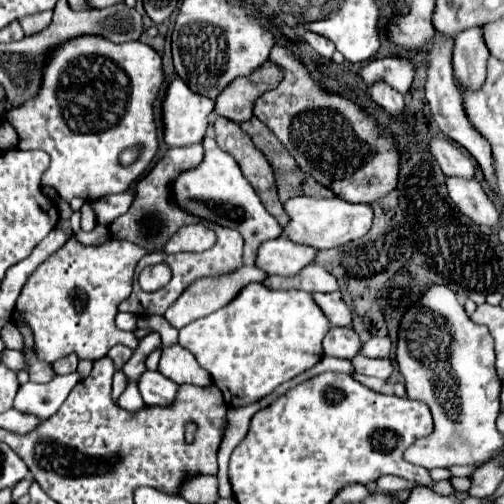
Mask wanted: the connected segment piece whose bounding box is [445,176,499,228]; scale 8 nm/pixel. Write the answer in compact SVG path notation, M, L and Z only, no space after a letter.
M449 176L445 184L447 184L447 192L453 204L459 208L461 214L469 216L473 222L483 224L487 228L497 226L499 212L475 178Z

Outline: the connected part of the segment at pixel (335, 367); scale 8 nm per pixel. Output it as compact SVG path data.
M323 356L319 364L315 364L311 370L307 370L305 374L301 374L299 378L301 378L301 382L303 382L303 380L307 380L307 378L311 378L311 376L321 374L321 372L347 372L347 374L349 374L351 370L353 370L353 366L351 366L351 362L349 362L349 360Z

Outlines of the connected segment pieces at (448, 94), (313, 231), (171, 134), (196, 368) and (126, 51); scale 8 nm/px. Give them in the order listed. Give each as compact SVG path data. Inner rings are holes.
M435 34L435 44L437 48L431 50L429 54L429 68L427 68L427 84L425 84L425 90L427 90L427 100L429 100L429 106L431 106L431 114L433 114L433 120L437 122L437 126L441 128L441 132L455 140L457 144L461 144L479 164L487 184L491 186L491 190L497 194L497 184L495 184L495 164L493 164L493 154L491 154L491 144L487 142L487 138L471 124L471 120L467 118L465 114L465 108L463 108L463 94L459 92L455 80L453 80L453 68L451 68L451 46L453 46L453 40L451 38L445 38L443 34Z
M295 196L283 204L289 222L283 228L283 236L295 244L313 246L319 250L341 246L349 240L361 238L373 220L373 210L367 204L349 204L337 196L333 198L311 198L311 196Z
M179 76L173 78L163 98L163 138L167 146L201 142L213 106L211 98L195 94Z
M181 344L161 346L159 372L177 384L195 384L195 386L211 384L209 372L203 370L195 360L195 356L189 350L183 350Z
M85 36L59 46L45 66L43 88L35 100L25 102L21 108L11 108L7 120L15 126L19 134L21 150L43 150L51 156L51 164L43 174L43 186L51 186L57 194L71 202L73 198L83 198L93 202L101 196L119 194L137 182L147 166L151 164L159 142L153 122L153 100L163 82L161 56L143 42L111 44L105 38ZM131 146L139 146L139 156L133 164L123 166L119 154Z

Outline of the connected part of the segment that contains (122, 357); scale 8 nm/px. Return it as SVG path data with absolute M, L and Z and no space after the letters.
M117 344L117 346L113 346L113 348L107 352L107 356L109 356L109 358L113 360L113 364L115 364L115 370L121 370L123 364L131 358L131 354L133 354L133 350L127 348L127 346L123 346L123 344Z

